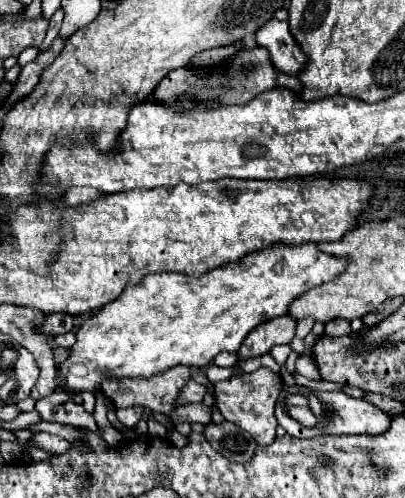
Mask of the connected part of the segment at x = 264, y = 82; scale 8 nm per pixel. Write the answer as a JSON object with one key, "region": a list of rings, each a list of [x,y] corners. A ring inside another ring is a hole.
{"region":[[[246,47],[244,51],[240,51],[236,55],[236,59],[232,59],[232,63],[220,71],[214,71],[214,75],[206,75],[206,71],[192,71],[192,69],[174,69],[170,71],[156,87],[154,97],[190,111],[190,109],[212,109],[212,107],[222,107],[222,105],[240,105],[240,103],[248,103],[250,99],[254,99],[258,93],[272,89],[276,85],[276,71],[272,61],[268,59],[268,51],[262,47]],[[192,99],[200,99],[200,101],[210,101],[210,105],[194,105]]]}

